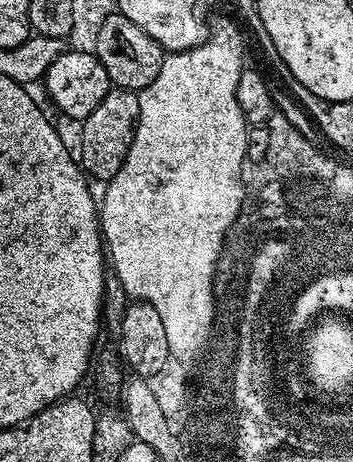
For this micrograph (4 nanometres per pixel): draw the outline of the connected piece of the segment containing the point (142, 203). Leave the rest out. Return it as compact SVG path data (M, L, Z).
M226 18L215 19L212 29L214 29L214 37L206 47L198 48L194 52L188 50L163 55L160 74L156 74L156 78L152 78L150 85L138 93L140 114L136 134L132 138L132 146L128 150L128 158L124 158L124 166L120 166L117 174L106 184L110 195L103 197L100 204L100 231L104 237L109 267L119 275L126 292L138 293L138 296L147 297L157 304L158 312L161 312L162 320L166 323L169 355L178 362L185 357L190 357L191 353L198 352L199 345L205 339L207 325L210 322L210 272L218 252L222 228L235 214L235 209L239 208L239 196L242 196L242 192L239 191L239 165L244 151L243 137L248 126L242 122L244 117L239 116L241 108L237 101L237 83L240 82L246 64L244 63L246 44L242 41L244 32L241 27L236 30L230 29Z

